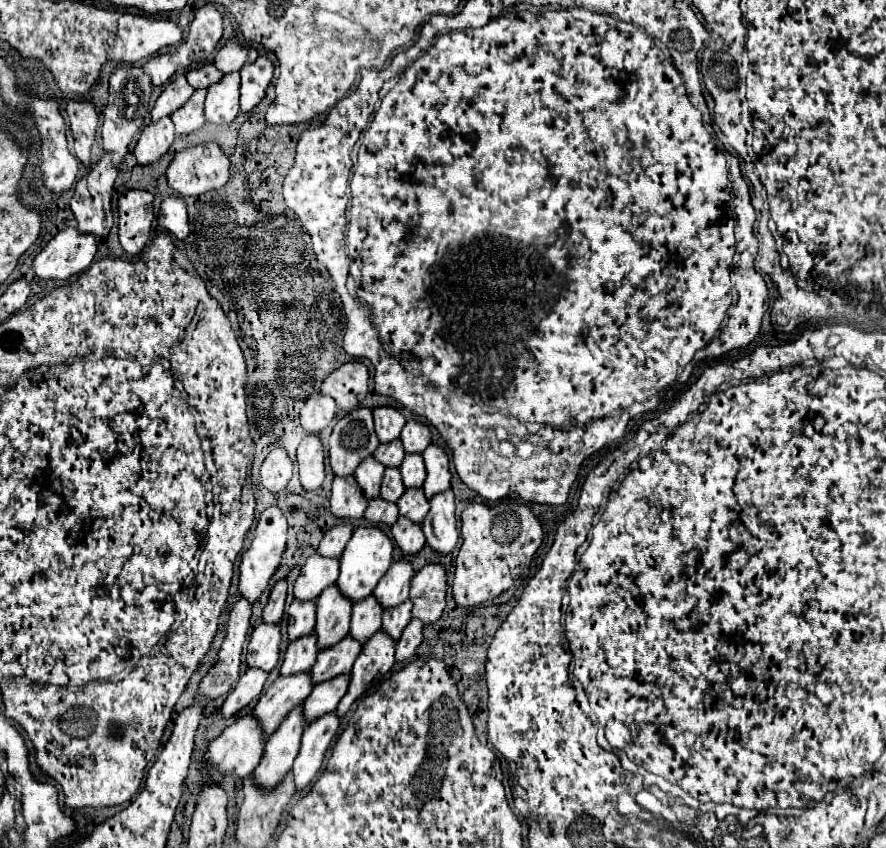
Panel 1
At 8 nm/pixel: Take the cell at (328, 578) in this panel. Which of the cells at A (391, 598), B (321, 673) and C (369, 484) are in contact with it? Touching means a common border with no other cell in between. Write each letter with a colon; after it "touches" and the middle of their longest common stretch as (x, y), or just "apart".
A: apart
B: apart
C: apart

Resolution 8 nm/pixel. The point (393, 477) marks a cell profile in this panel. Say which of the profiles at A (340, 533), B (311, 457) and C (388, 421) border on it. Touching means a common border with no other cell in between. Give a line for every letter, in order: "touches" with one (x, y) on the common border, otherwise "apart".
A: apart
B: apart
C: apart

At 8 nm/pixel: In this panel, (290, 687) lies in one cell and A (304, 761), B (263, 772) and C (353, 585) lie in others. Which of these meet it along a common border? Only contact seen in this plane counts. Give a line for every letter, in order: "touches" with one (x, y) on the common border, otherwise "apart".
A: apart
B: touches (283, 719)
C: apart

